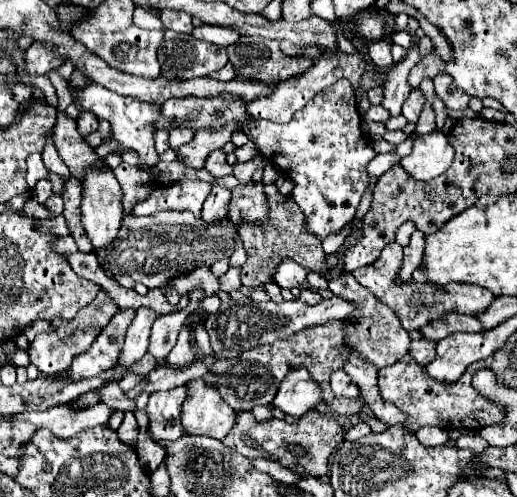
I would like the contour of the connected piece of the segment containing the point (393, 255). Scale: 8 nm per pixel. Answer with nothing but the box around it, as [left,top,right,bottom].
[352,242,496,332]

